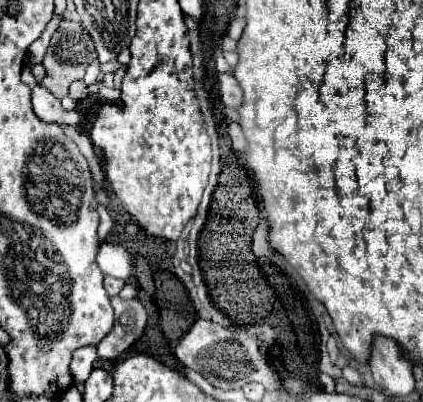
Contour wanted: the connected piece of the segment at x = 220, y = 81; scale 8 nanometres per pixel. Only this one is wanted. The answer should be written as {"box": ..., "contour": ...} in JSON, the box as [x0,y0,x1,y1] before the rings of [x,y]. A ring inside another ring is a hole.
{"box":[217,72,243,110],"contour":[[[219,72],[217,74],[217,86],[219,86],[219,98],[225,106],[237,110],[241,100],[243,100],[243,92],[239,88],[239,82],[233,78],[233,74],[227,72]]]}

